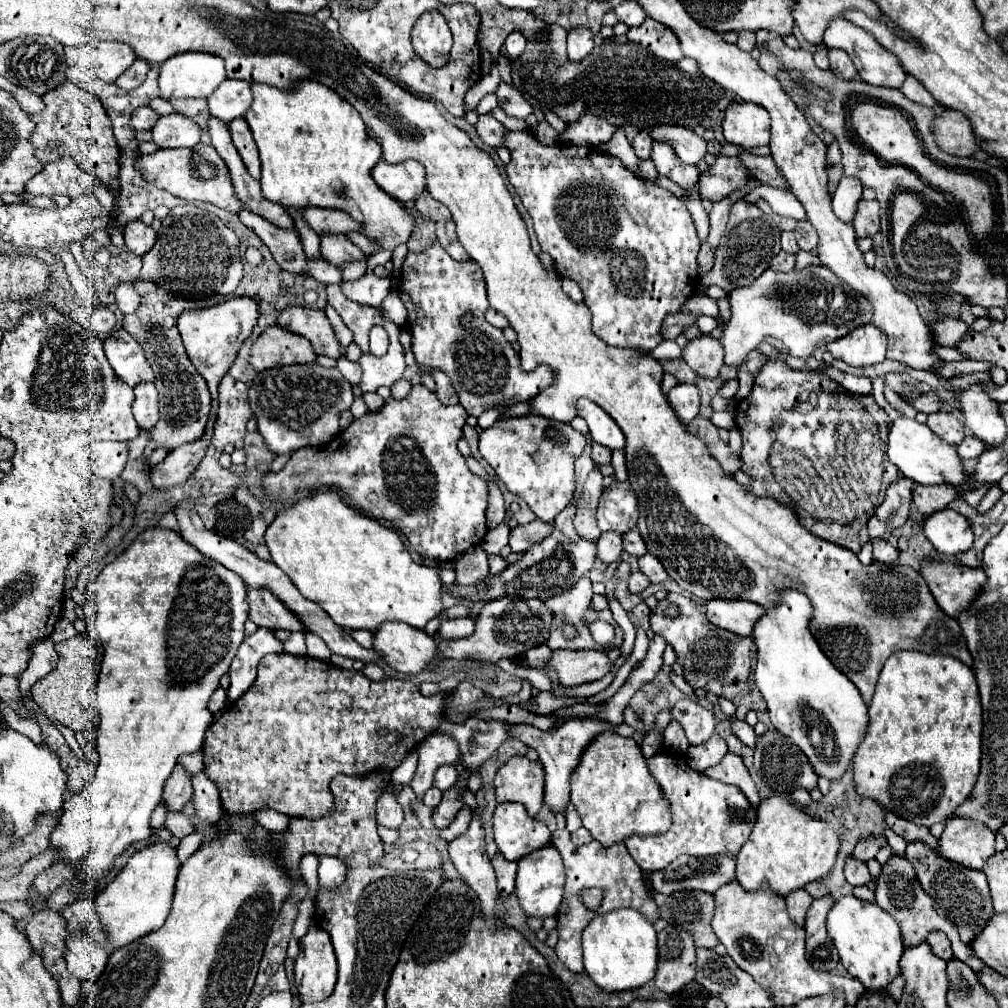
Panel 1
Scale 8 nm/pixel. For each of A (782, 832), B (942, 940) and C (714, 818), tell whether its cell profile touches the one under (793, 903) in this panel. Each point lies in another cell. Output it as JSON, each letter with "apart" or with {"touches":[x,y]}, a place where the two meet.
{"A":{"touches":[794,891]},"B":"apart","C":"apart"}

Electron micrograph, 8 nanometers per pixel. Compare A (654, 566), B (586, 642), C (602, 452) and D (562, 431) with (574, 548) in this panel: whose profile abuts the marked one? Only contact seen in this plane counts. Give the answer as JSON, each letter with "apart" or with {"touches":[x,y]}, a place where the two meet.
{"A":"apart","B":{"touches":[563,592]},"C":{"touches":[591,454]},"D":{"touches":[574,484]}}

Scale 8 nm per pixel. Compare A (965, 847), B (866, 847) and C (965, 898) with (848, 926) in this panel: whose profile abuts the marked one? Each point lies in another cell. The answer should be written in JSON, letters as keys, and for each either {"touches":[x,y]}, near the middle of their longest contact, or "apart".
{"A":"apart","B":"apart","C":"apart"}

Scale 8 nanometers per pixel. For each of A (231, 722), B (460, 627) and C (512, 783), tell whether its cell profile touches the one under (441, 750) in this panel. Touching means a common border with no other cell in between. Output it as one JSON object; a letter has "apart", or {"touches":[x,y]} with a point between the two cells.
{"A":{"touches":[423,740]},"B":"apart","C":"apart"}

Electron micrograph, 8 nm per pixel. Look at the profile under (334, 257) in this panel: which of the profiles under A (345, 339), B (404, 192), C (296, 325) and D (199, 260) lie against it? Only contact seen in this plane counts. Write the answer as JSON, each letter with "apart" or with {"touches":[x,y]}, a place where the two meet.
{"A":"apart","B":"apart","C":"apart","D":"apart"}

